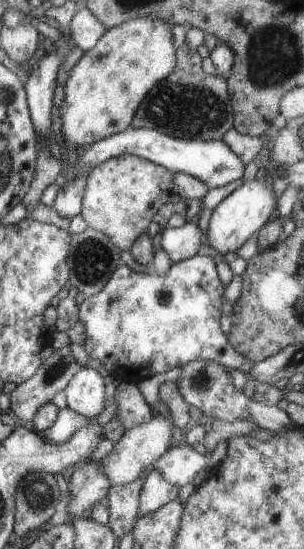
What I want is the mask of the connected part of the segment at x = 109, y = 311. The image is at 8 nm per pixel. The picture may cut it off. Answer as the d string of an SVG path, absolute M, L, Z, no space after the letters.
M195 254L187 259L171 263L169 269L164 272L164 274L157 274L154 270L143 273L135 273L126 265L121 265L112 271L111 277L107 280L107 283L103 285L103 289L100 289L95 295L91 297L84 297L81 304L78 305L78 321L83 323L83 329L85 329L85 337L83 340L83 349L88 355L88 359L95 359L105 368L107 374L114 375L118 377L119 380L124 381L137 381L142 378L147 378L149 376L149 367L151 363L155 363L155 373L163 373L161 371L169 371L172 367L181 367L185 365L187 361L195 361L199 359L200 361L215 361L219 365L229 370L237 370L243 374L246 374L252 367L254 363L247 361L242 355L239 355L232 347L228 341L228 337L223 334L223 331L219 328L219 319L221 319L221 303L223 303L222 298L223 286L217 277L217 272L215 272L215 264L211 257L205 257L203 254Z

